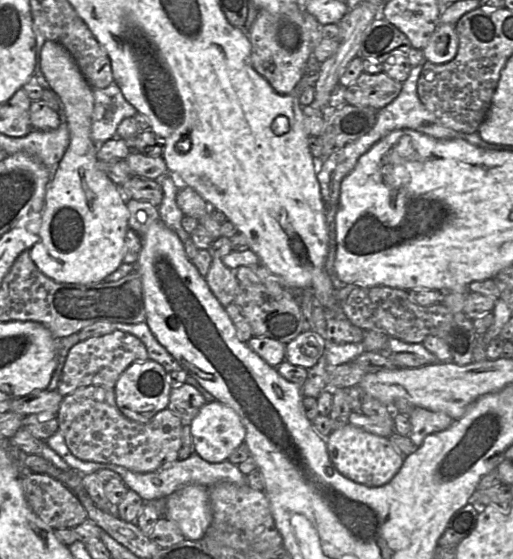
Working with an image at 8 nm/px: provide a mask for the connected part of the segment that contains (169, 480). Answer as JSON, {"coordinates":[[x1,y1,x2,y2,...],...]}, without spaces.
{"coordinates":[[196,451,186,460,176,460,159,470,148,473,138,473,128,470,125,467,115,464,102,463,107,465,107,470,116,472,128,489,135,491,144,502,155,499,167,498,170,494,186,485,202,485,212,487,219,482,231,482,237,485,247,484,246,476,240,472,238,466,228,460,220,463,209,463,202,459]]}

